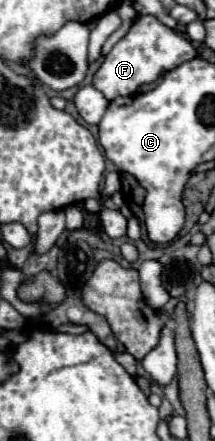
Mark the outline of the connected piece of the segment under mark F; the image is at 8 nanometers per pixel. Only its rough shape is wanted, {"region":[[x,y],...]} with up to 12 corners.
{"region":[[139,18],[93,86],[129,96],[197,56],[157,18]]}

